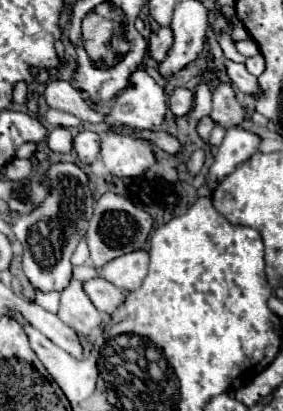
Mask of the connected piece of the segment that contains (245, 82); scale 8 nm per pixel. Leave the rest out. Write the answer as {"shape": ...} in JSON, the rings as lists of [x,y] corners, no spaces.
{"shape":[[[225,60],[225,72],[227,72],[227,76],[231,78],[231,84],[233,84],[237,90],[241,90],[241,92],[245,92],[245,94],[253,94],[253,92],[259,90],[257,78],[247,72],[245,64],[235,64],[235,62],[231,62],[231,60]]]}

